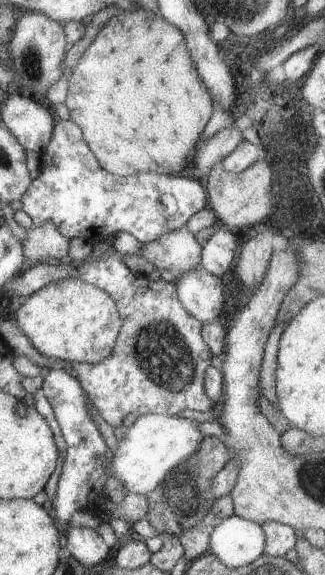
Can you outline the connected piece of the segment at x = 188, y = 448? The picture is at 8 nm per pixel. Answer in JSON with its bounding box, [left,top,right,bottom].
[109,415,204,495]

